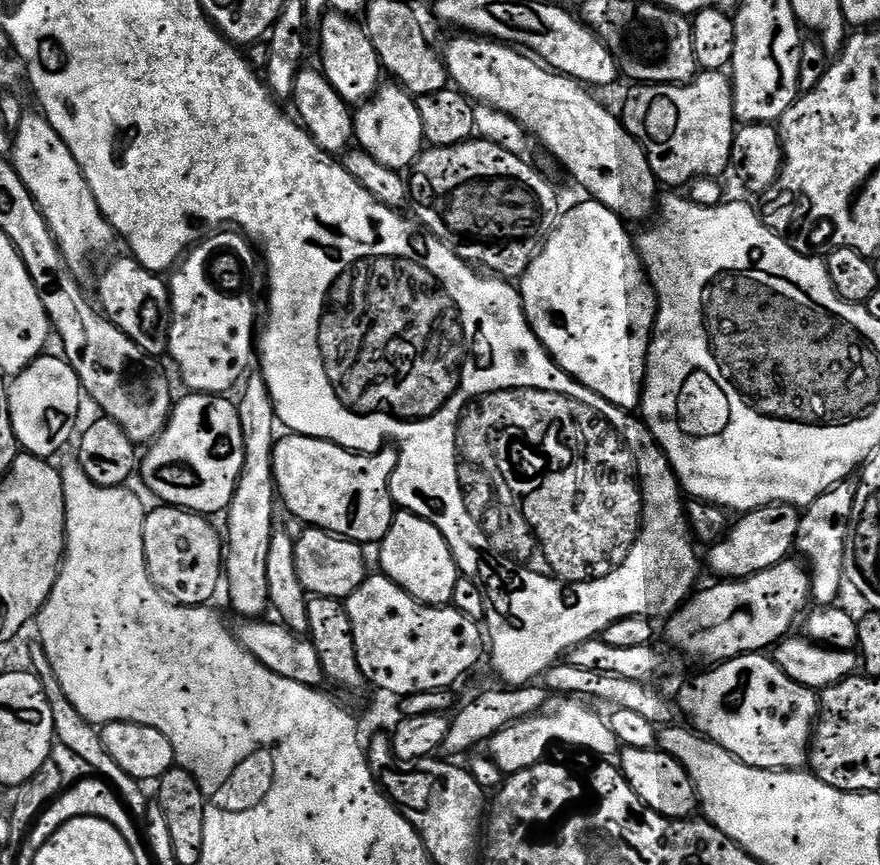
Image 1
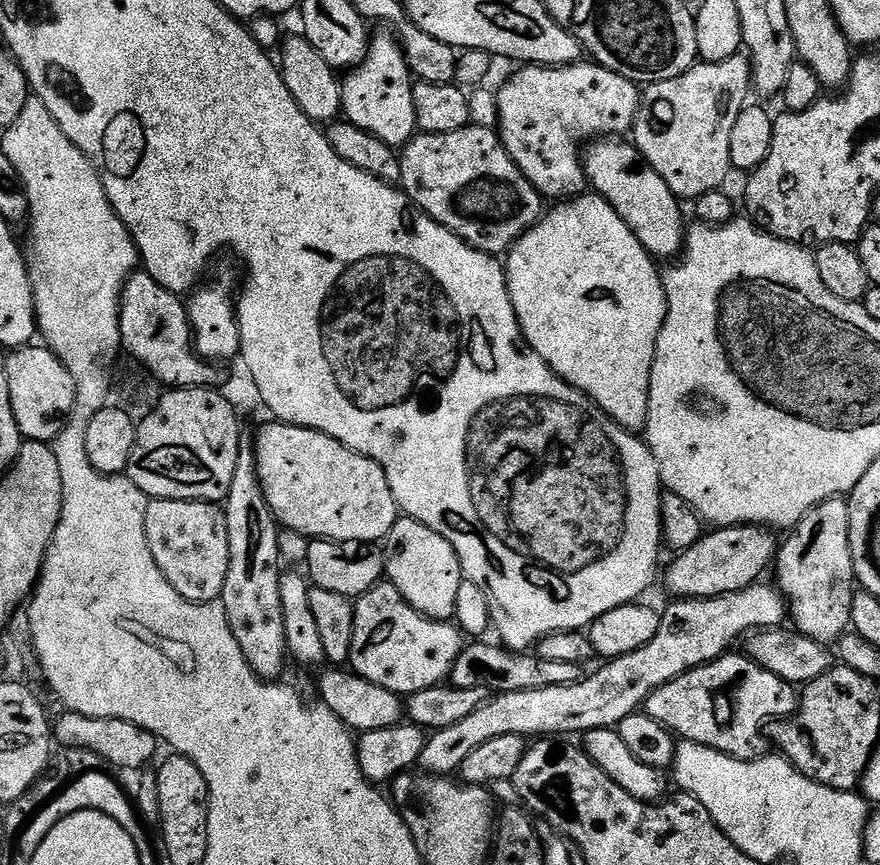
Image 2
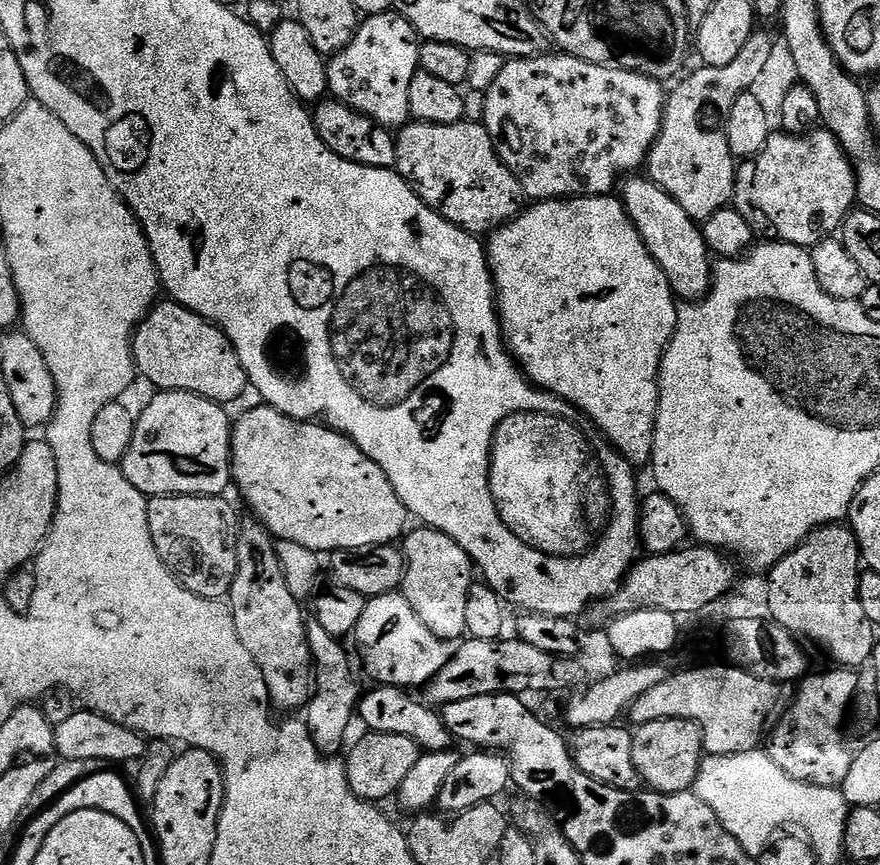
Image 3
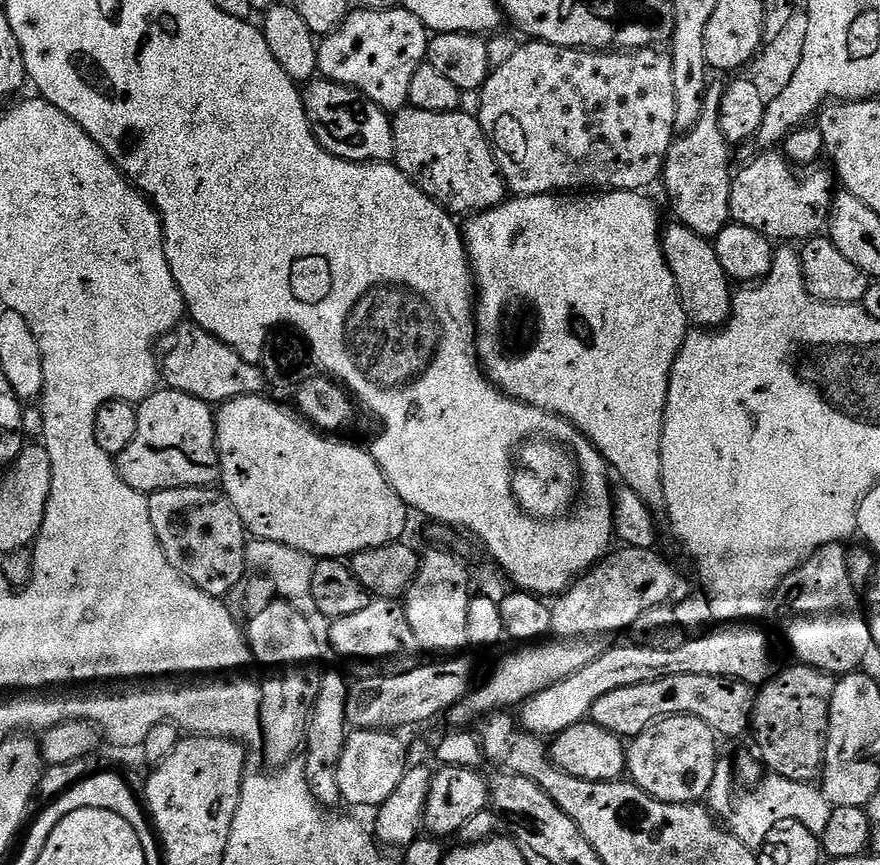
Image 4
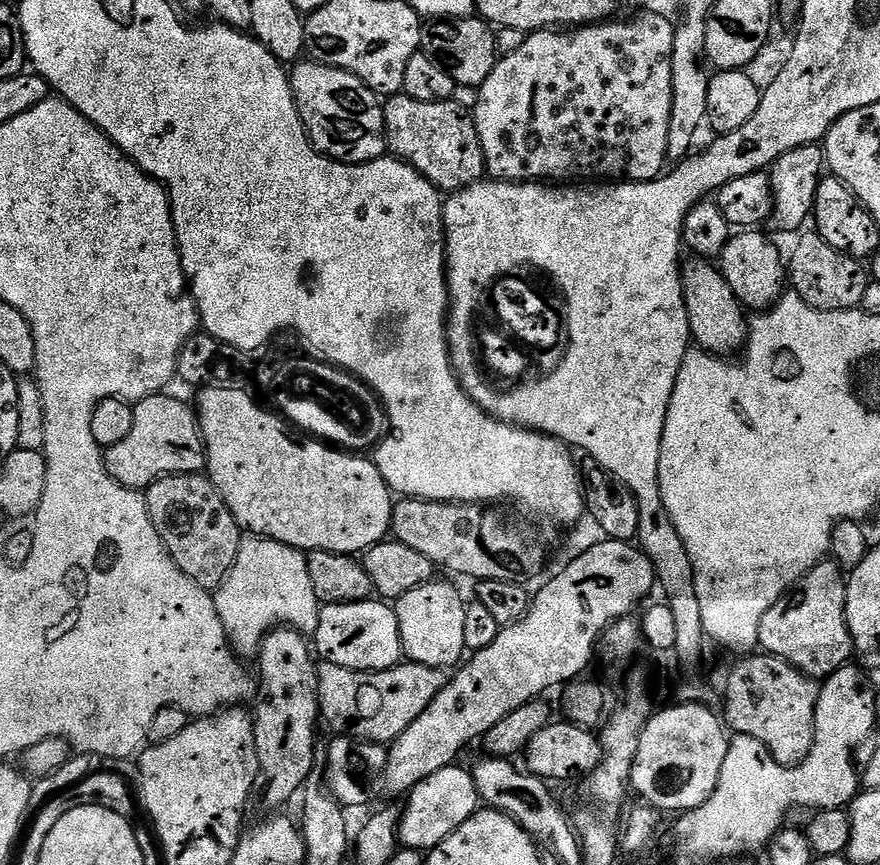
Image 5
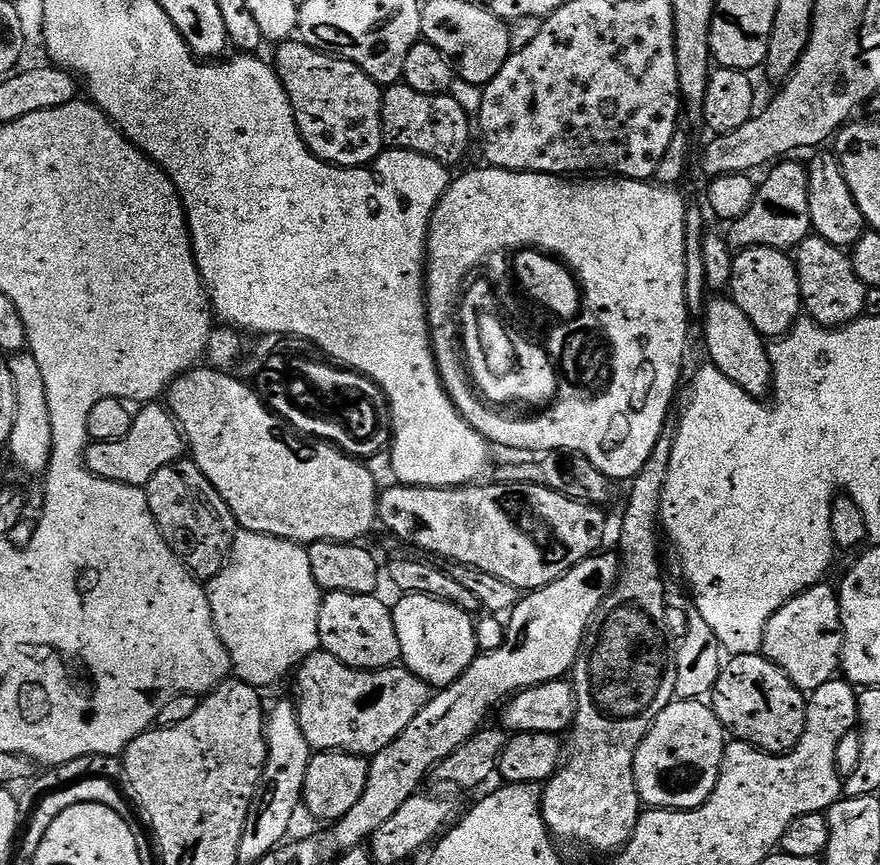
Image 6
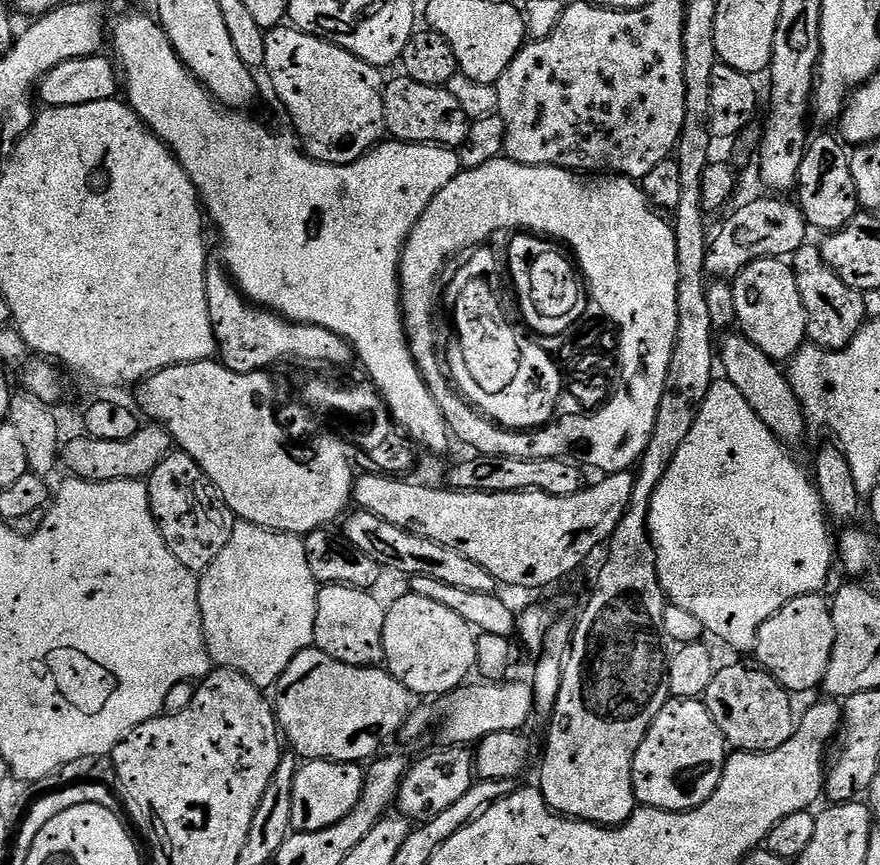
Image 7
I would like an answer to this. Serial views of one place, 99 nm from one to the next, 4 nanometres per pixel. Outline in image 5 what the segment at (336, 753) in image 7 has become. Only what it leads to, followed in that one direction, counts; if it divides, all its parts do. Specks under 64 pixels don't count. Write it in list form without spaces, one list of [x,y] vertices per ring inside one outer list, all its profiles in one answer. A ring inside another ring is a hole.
[[[401,662],[381,672],[355,672],[321,663],[318,668],[320,714],[323,723],[328,723],[336,736],[387,745],[397,740],[402,730],[406,730],[406,726],[410,726],[410,722],[414,722],[414,718],[438,698],[445,683],[446,676],[441,669],[425,664]]]

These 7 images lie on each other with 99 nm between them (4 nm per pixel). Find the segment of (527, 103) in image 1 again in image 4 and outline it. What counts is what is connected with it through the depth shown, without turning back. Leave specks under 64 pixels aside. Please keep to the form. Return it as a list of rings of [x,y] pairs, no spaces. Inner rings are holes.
[[[672,222],[669,228],[667,225],[663,229],[660,245],[666,262],[670,266],[670,274],[674,274],[678,298],[682,302],[682,310],[686,314],[689,325],[700,330],[715,330],[726,324],[728,316],[731,315],[734,288],[728,279],[726,270],[722,270],[722,262],[718,262],[715,243],[709,237],[694,234],[694,230],[690,230],[685,224]]]

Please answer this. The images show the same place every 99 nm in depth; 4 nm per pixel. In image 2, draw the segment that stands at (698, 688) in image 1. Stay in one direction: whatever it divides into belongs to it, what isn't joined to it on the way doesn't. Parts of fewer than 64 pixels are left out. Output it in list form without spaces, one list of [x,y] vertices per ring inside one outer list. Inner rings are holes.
[[[732,655],[720,656],[700,668],[682,674],[676,680],[671,680],[648,698],[646,712],[681,741],[705,744],[707,748],[726,752],[736,760],[758,760],[766,752],[764,727],[795,713],[798,707],[798,692],[793,685],[778,678],[778,674],[770,674],[768,668],[763,668],[747,655]]]

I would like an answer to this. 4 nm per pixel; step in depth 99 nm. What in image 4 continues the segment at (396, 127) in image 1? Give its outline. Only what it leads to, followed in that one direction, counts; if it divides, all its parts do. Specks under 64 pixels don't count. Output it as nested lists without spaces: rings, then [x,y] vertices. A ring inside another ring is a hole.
[[[393,6],[393,8],[384,8],[381,12],[375,12],[372,8],[364,8],[361,12],[352,10],[333,32],[329,32],[319,41],[316,67],[323,79],[355,88],[363,99],[374,102],[389,114],[395,114],[408,104],[410,81],[414,78],[414,70],[418,65],[425,63],[429,39],[429,29],[405,8]]]

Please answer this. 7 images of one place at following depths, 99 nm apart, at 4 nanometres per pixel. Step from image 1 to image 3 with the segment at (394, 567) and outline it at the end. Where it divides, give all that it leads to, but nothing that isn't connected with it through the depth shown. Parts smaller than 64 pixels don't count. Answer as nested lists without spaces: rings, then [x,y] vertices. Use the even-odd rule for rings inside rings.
[[[416,526],[411,532],[412,529],[402,540],[402,551],[406,557],[402,594],[406,602],[410,602],[414,614],[418,614],[422,622],[426,622],[426,630],[433,632],[440,640],[459,641],[466,633],[466,598],[474,583],[472,559],[468,557],[466,550],[462,550],[462,546],[458,546],[458,542],[454,542],[454,538],[442,534],[436,528]]]

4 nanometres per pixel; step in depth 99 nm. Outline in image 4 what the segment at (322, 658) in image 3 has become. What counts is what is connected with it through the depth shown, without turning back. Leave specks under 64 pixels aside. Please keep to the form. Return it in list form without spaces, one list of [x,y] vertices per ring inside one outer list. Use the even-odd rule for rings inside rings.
[[[325,671],[321,675],[318,698],[314,702],[312,717],[308,723],[306,751],[302,756],[306,782],[317,802],[328,810],[335,809],[332,807],[341,803],[338,790],[338,762],[342,762],[342,750],[346,746],[346,738],[350,731],[346,714],[349,687],[349,681],[344,681],[336,672]]]

